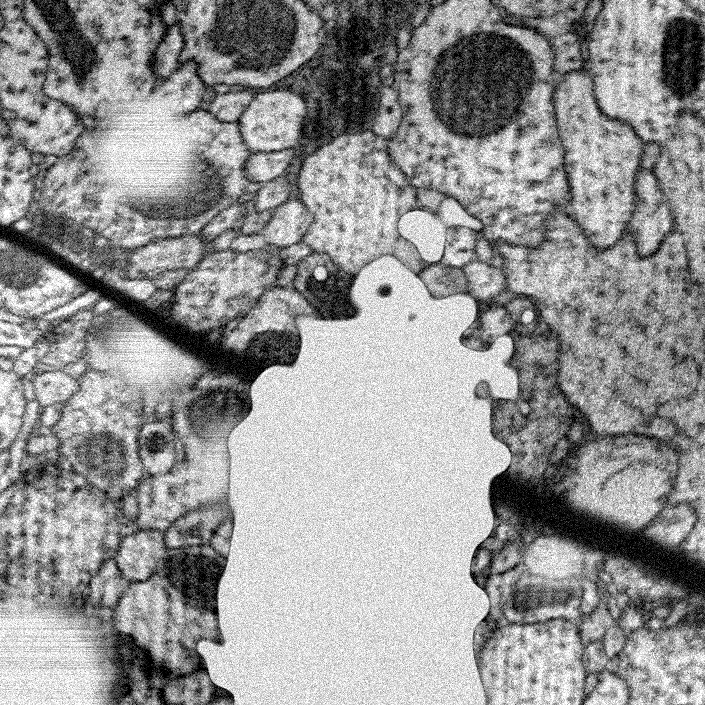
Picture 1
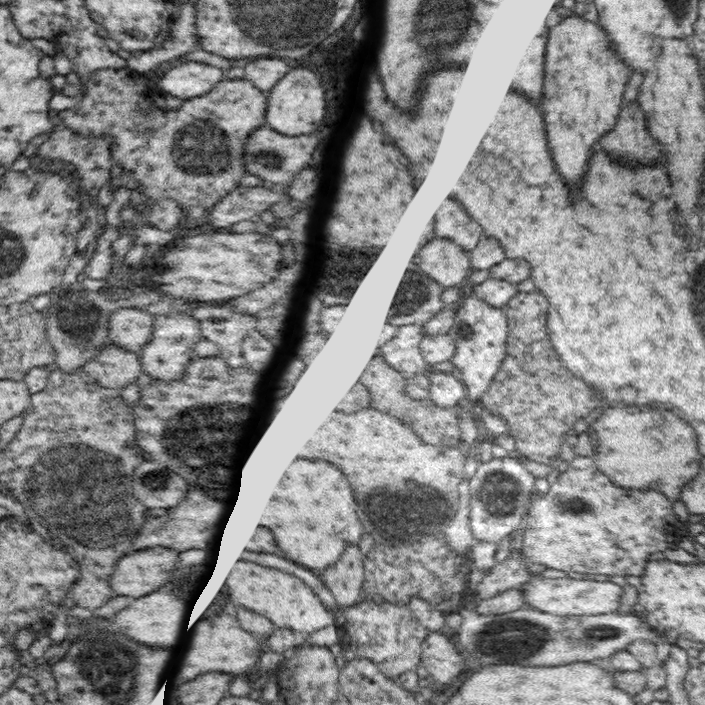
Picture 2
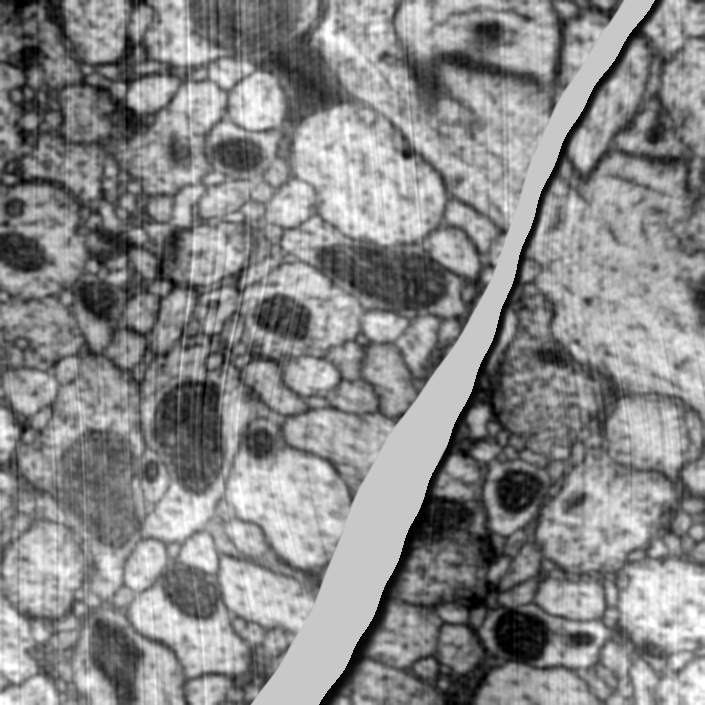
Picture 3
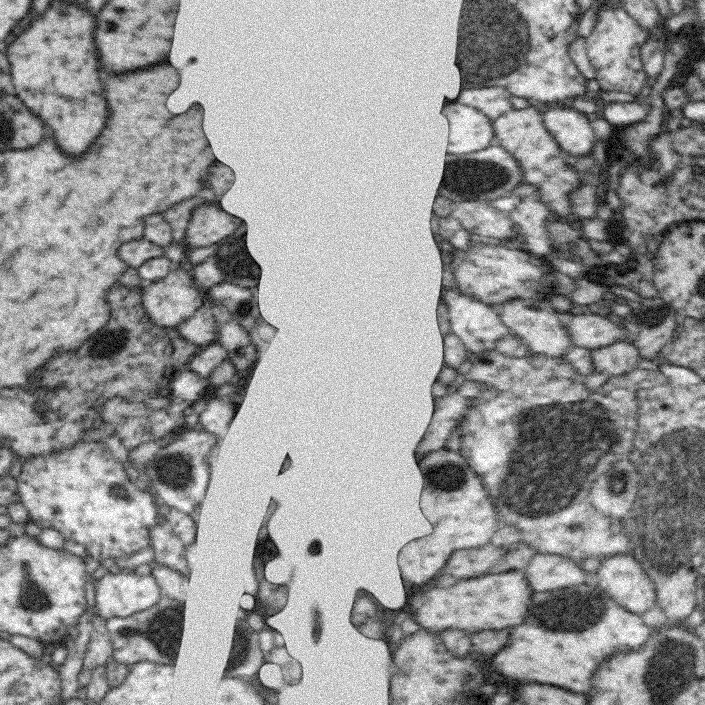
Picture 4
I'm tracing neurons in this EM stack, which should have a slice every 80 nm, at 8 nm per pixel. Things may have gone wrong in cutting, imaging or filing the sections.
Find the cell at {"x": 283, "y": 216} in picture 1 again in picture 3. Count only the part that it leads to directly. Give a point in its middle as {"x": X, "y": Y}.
{"x": 295, "y": 201}

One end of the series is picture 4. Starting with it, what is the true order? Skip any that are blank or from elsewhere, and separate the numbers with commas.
4, 3, 2, 1

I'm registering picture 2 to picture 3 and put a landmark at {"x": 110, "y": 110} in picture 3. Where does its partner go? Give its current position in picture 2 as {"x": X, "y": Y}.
{"x": 137, "y": 97}

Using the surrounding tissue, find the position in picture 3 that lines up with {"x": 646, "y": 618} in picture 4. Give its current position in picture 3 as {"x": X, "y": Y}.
{"x": 134, "y": 592}

